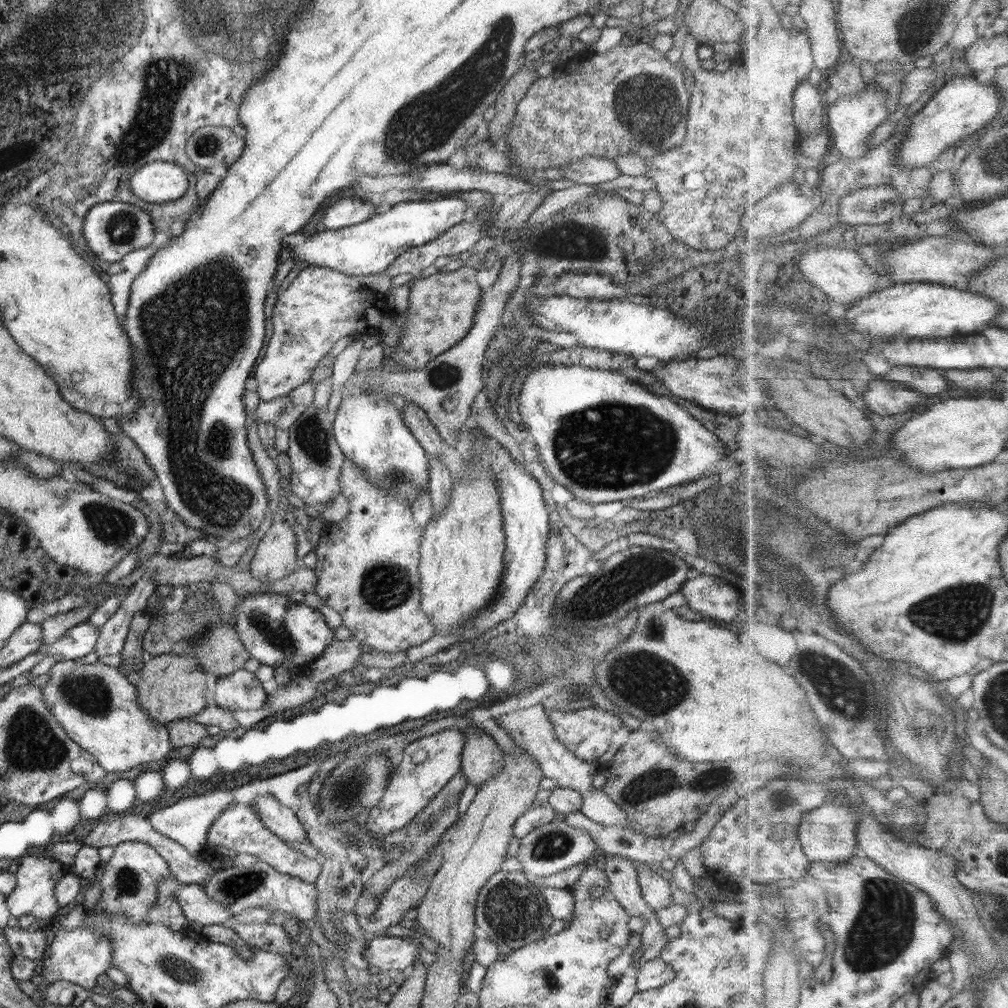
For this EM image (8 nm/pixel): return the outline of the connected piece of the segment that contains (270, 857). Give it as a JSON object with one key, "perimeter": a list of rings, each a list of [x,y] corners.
{"perimeter":[[[234,802],[232,806],[226,806],[218,818],[210,824],[208,836],[206,836],[206,851],[214,849],[214,847],[224,847],[236,851],[237,854],[246,852],[260,859],[260,862],[270,864],[276,871],[290,876],[298,877],[300,880],[315,884],[322,873],[321,860],[315,860],[305,856],[303,852],[296,851],[290,847],[285,840],[282,840],[277,834],[274,834],[262,819],[260,815],[254,811],[251,803]]]}

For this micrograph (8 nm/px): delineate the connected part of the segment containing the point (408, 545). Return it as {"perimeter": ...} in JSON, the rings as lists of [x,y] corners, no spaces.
{"perimeter":[[[344,458],[344,462],[342,462],[340,492],[344,497],[348,498],[350,514],[348,514],[344,520],[340,520],[340,522],[330,524],[328,528],[324,529],[319,538],[316,547],[317,562],[314,567],[319,582],[315,589],[315,594],[320,597],[325,606],[333,608],[342,616],[344,626],[352,632],[351,638],[362,642],[364,645],[368,645],[370,651],[396,653],[400,651],[408,651],[412,646],[420,646],[424,644],[435,636],[435,628],[433,624],[430,623],[429,617],[426,617],[421,610],[420,576],[418,567],[420,558],[420,540],[422,540],[424,529],[422,526],[416,524],[416,520],[414,520],[414,512],[412,512],[412,505],[408,506],[408,502],[396,500],[394,496],[390,496],[390,494],[386,494],[384,490],[376,488],[374,482],[366,480],[366,476],[362,474],[362,470],[360,470],[352,460],[348,460],[348,458]]]}

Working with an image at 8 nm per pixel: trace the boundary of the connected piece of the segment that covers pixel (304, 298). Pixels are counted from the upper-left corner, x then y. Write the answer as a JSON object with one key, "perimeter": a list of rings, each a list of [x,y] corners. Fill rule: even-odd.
{"perimeter":[[[310,266],[303,269],[290,283],[284,294],[277,298],[272,312],[272,337],[264,350],[262,362],[256,366],[254,378],[258,381],[256,389],[260,400],[268,402],[286,396],[290,391],[311,380],[318,362],[332,350],[332,347],[344,336],[377,335],[380,337],[382,322],[392,317],[402,318],[404,330],[408,317],[397,315],[387,302],[388,293],[377,292],[362,286],[357,277],[330,270],[322,266]]]}

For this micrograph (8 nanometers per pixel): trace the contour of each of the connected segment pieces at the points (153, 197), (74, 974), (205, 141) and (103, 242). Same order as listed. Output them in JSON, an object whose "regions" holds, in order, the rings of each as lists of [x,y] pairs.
{"regions":[[[[169,161],[150,162],[130,180],[130,189],[140,200],[154,204],[178,201],[188,190],[187,174],[178,164]]],[[[86,923],[70,932],[60,929],[55,932],[50,944],[50,953],[44,959],[42,969],[39,971],[44,983],[38,987],[48,988],[54,981],[60,980],[65,984],[72,982],[86,990],[92,990],[97,985],[96,978],[111,968],[110,960],[112,960],[112,943],[108,935],[96,933],[96,929]]],[[[206,126],[196,130],[185,144],[188,159],[198,167],[210,170],[220,164],[229,168],[234,165],[246,146],[232,129]]],[[[124,202],[96,204],[83,220],[83,236],[87,246],[106,262],[120,262],[126,254],[146,248],[154,241],[156,230],[148,212]]]]}

